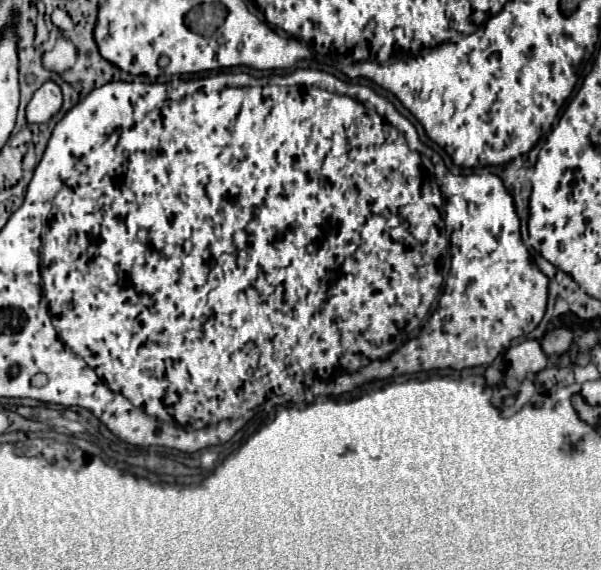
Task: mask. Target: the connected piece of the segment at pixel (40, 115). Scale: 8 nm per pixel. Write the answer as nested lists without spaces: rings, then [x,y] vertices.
[[[53,81],[43,83],[31,103],[27,105],[27,121],[29,123],[47,123],[47,119],[51,119],[63,105],[63,93],[61,87]]]

